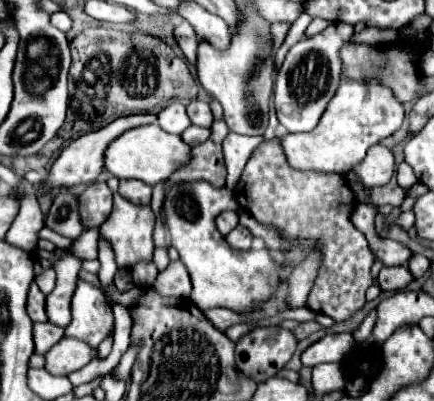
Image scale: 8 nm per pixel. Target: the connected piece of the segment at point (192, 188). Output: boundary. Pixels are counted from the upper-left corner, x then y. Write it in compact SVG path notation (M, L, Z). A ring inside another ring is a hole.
M183 182L177 186L171 186L165 194L163 200L163 210L165 210L165 224L171 236L171 246L177 248L181 262L185 264L191 282L193 282L193 292L191 292L191 300L201 308L201 310L209 310L215 306L223 306L223 308L231 308L235 312L241 310L253 310L253 308L261 308L271 294L277 290L279 286L279 274L275 270L277 262L269 256L269 252L263 250L233 250L225 238L219 234L219 230L215 228L215 218L217 214L221 214L223 210L237 210L239 204L233 196L233 192L229 188L215 188L209 182Z

